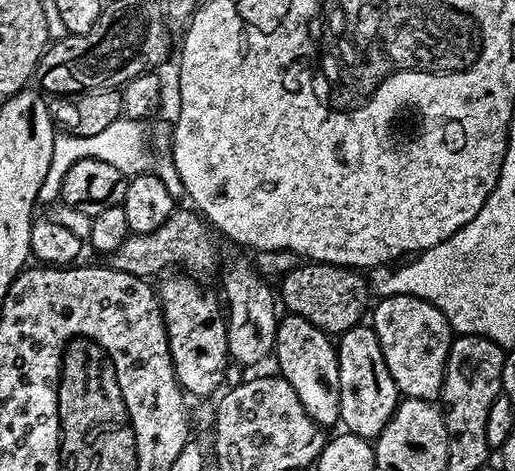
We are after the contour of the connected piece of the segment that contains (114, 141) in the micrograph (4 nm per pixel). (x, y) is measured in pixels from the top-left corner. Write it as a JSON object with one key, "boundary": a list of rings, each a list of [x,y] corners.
{"boundary":[[[121,115],[117,121],[110,123],[110,127],[106,127],[106,131],[98,131],[98,135],[79,137],[73,133],[61,132],[54,139],[52,166],[50,171],[46,171],[46,179],[42,183],[42,191],[38,198],[39,204],[41,206],[50,204],[51,206],[59,198],[62,179],[66,171],[70,171],[70,167],[78,163],[78,159],[102,159],[102,163],[110,163],[118,167],[118,171],[122,171],[128,179],[135,177],[138,173],[154,170],[156,176],[162,179],[162,183],[170,191],[172,198],[179,198],[184,193],[184,188],[178,179],[178,171],[174,167],[172,154],[169,152],[169,134],[164,132],[157,135],[155,155],[152,150],[148,149],[148,133],[144,128],[146,128],[145,122],[135,121]]]}

